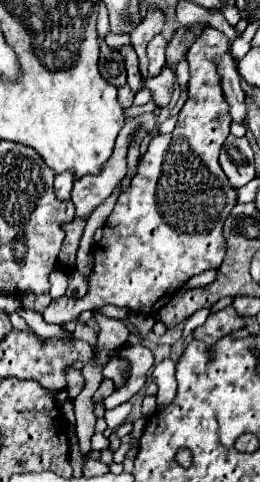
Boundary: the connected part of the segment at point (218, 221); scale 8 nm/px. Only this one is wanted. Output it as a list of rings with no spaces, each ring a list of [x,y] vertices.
[[[204,27],[200,37],[188,51],[190,63],[190,91],[188,101],[184,103],[176,129],[170,135],[156,135],[150,141],[146,155],[138,165],[138,173],[130,181],[130,189],[122,193],[104,225],[104,237],[94,247],[94,271],[90,275],[90,291],[82,299],[68,298],[66,295],[54,299],[42,313],[46,321],[57,325],[64,325],[76,319],[82,311],[102,307],[102,305],[116,305],[126,307],[136,313],[156,315],[172,295],[194,275],[220,267],[226,255],[226,239],[222,235],[224,221],[228,219],[232,207],[236,205],[236,189],[228,183],[228,177],[220,169],[218,155],[224,139],[230,133],[230,115],[228,103],[224,99],[220,87],[220,75],[216,71],[214,59],[228,53],[230,41],[216,29]]]

